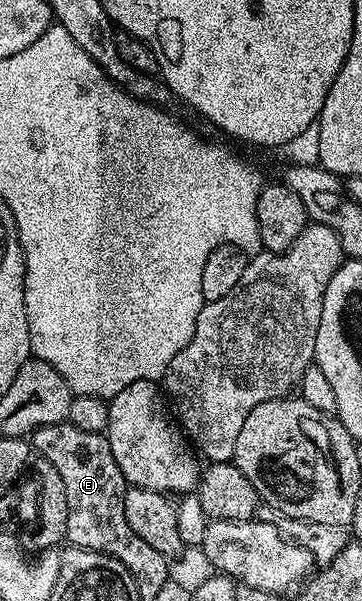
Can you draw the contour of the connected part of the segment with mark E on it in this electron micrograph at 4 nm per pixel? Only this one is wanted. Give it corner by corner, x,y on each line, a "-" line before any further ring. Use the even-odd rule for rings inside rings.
67,421
46,425
32,432
30,447
44,458
45,464
58,469
62,486
66,488
66,533
67,542
73,547
90,549
114,557
123,564
130,561
160,561
163,556
130,529
126,521
124,493
126,484
114,453
110,453
110,441
104,433
86,433

